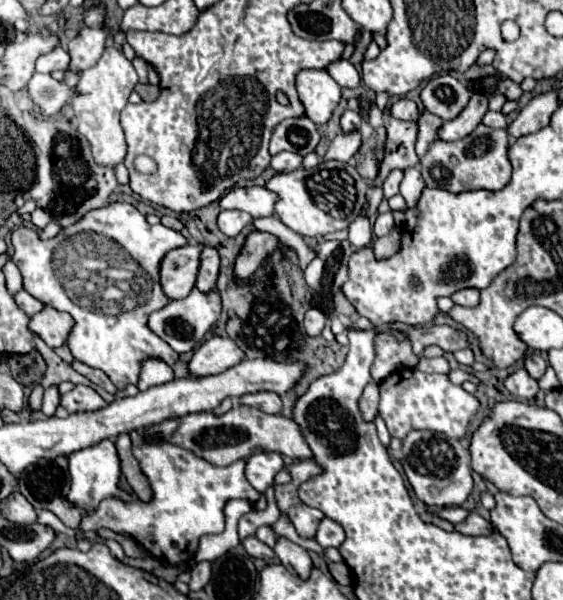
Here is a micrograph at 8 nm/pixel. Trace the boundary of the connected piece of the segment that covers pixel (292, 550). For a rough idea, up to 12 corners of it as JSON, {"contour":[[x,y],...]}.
{"contour":[[276,537],[280,563],[300,579],[312,569],[306,549]]}

